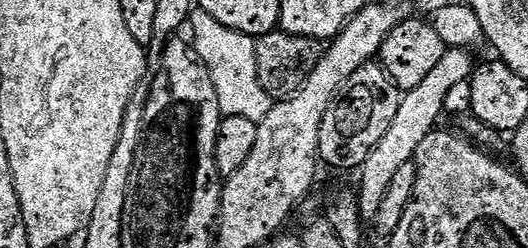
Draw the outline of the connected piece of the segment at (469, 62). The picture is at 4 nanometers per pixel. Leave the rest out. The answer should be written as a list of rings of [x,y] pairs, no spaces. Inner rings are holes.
[[[450,47],[443,53],[443,58],[427,77],[423,77],[420,85],[415,89],[404,92],[401,96],[399,113],[395,113],[395,121],[391,121],[391,129],[383,133],[383,141],[375,145],[375,149],[367,157],[367,161],[359,168],[361,187],[359,186],[359,209],[362,220],[376,220],[379,205],[383,205],[383,197],[387,197],[387,189],[391,189],[391,181],[395,173],[408,163],[414,162],[419,145],[423,145],[423,137],[438,130],[441,117],[446,114],[444,101],[450,95],[450,90],[459,82],[467,82],[473,78],[475,62],[472,50],[464,47]]]

